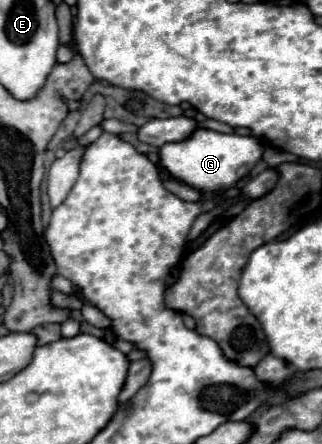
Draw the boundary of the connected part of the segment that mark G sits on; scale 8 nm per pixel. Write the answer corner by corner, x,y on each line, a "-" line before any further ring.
199,128
193,132
191,138
179,144
165,144
159,150
161,166
193,188
201,192
219,192
229,188
239,180
239,172
249,170
255,162
263,156
263,142
255,136
241,136
241,134
219,134
213,130

